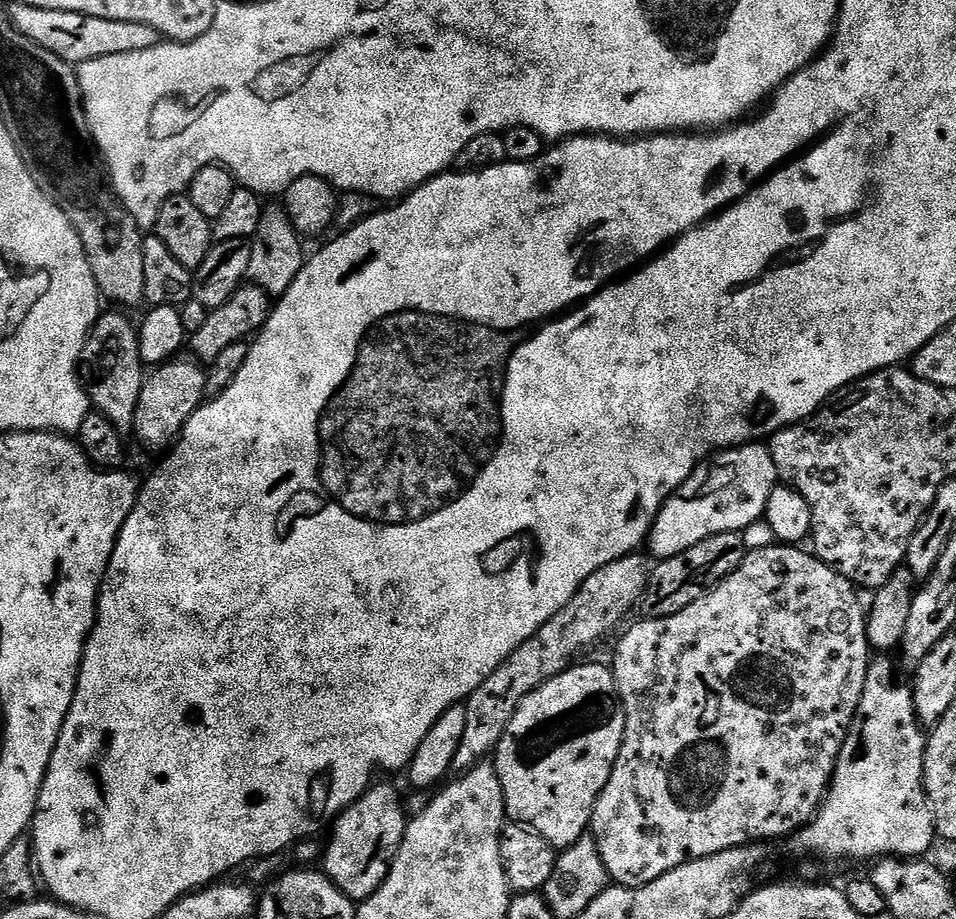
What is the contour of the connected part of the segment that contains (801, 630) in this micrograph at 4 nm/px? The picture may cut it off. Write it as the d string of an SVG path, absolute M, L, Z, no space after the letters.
M779 542L771 548L751 550L734 574L698 598L698 602L690 602L686 610L678 610L678 614L670 614L670 618L641 619L640 624L634 625L617 642L610 667L624 707L626 730L622 750L618 750L614 770L610 770L610 778L594 806L590 825L590 834L596 839L598 854L602 854L602 862L613 885L621 888L646 886L654 882L654 878L662 878L662 874L686 862L739 848L742 842L747 841L744 840L747 836L761 836L764 840L791 837L820 808L824 795L828 793L838 754L848 736L848 727L852 725L858 702L862 702L870 649L866 634L866 608L860 603L857 585L840 576L811 551L804 550L800 546L785 546Z

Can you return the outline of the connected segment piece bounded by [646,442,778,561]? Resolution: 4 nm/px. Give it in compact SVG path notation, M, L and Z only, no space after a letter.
M760 442L742 444L719 453L711 464L708 472L709 465L700 463L676 495L660 508L646 541L647 551L653 557L656 555L657 561L674 558L682 554L682 550L690 550L690 546L698 546L698 542L714 534L743 533L763 517L766 502L778 486L771 447Z

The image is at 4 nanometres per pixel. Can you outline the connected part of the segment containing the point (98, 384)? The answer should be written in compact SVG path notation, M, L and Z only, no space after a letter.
M120 310L105 311L96 320L80 355L79 373L91 407L105 416L121 433L132 432L138 398L144 389L146 365L140 356L140 334L137 325Z

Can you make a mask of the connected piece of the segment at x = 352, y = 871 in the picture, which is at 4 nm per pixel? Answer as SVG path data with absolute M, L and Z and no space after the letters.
M377 783L375 787L364 793L359 800L354 801L350 807L344 809L336 817L331 825L332 837L322 852L322 871L331 880L332 885L342 894L346 894L348 899L359 902L370 898L382 886L386 874L392 865L392 859L398 854L398 846L404 837L404 831L408 829L409 817L404 816L404 804L400 801L400 796L396 793L396 788L392 784Z

